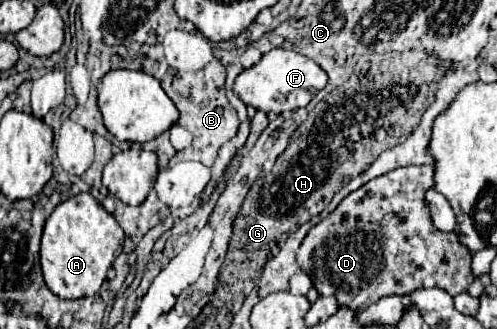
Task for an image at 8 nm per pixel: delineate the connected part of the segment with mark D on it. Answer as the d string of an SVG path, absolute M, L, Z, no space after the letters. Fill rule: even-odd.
M409 165L389 171L389 175L381 175L347 195L327 219L307 233L297 251L297 263L311 277L319 295L335 295L339 305L363 311L381 297L407 295L417 289L439 287L453 297L469 289L475 279L471 273L471 255L461 247L455 233L443 233L431 221L425 193L435 185L433 175L433 165Z

